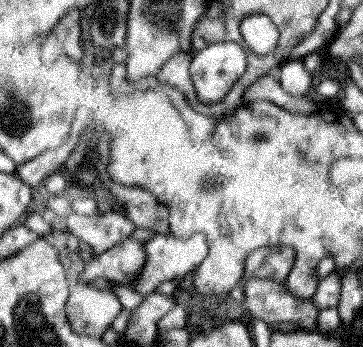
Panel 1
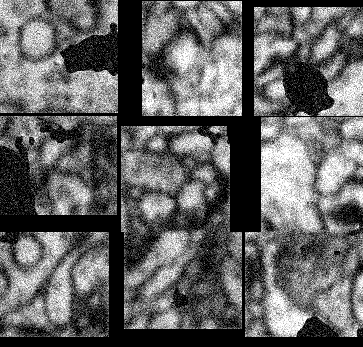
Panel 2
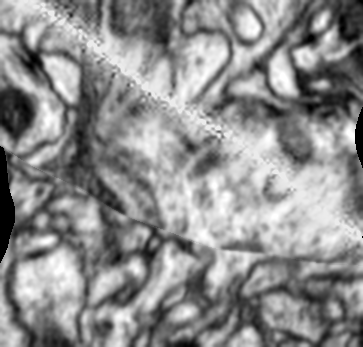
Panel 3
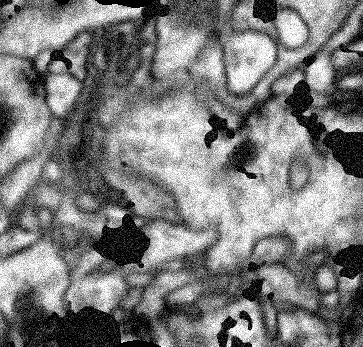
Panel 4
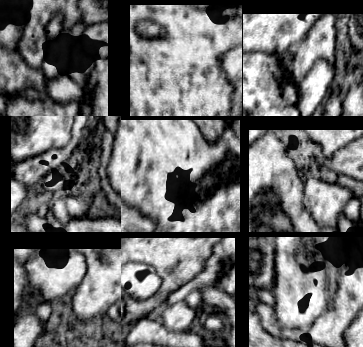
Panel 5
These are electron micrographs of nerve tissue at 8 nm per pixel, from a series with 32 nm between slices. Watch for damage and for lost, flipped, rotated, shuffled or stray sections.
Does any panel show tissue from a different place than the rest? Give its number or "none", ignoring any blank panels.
none

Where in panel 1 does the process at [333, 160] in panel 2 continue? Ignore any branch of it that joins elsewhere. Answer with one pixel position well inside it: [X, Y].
[122, 265]

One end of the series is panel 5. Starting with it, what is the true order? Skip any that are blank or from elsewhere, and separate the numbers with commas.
5, 1, 4, 3, 2

